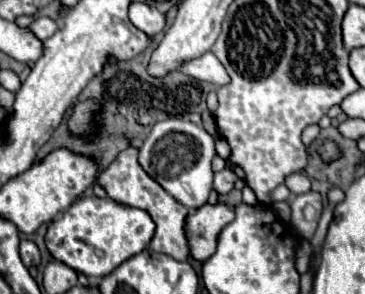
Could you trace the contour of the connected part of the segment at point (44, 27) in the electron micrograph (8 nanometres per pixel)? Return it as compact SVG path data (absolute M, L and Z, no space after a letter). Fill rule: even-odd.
M38 17L38 19L34 19L32 25L28 25L28 29L30 29L30 31L32 31L40 41L44 41L44 39L48 39L48 37L54 35L54 31L58 29L58 25L56 25L54 19Z

